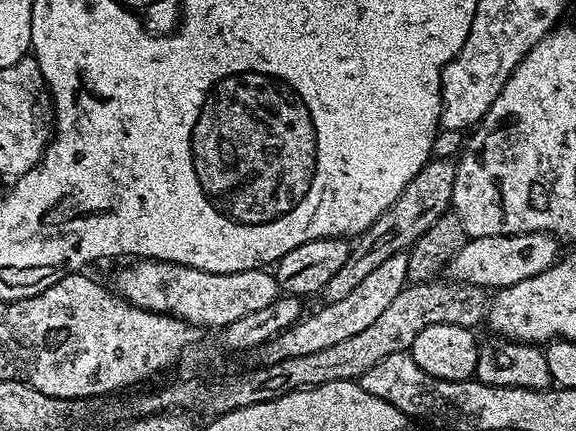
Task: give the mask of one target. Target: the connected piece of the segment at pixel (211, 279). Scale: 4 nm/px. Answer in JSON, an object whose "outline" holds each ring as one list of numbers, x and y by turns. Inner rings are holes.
{"outline":[[138,259,126,263,114,277,113,292,131,301,136,307,153,313,166,313,169,317,179,317,187,325,206,329,221,330,236,323,243,315,252,315,268,307,278,296,278,280,269,268,249,269,235,273,213,273,200,271,187,265,177,265,171,261,151,261]]}

